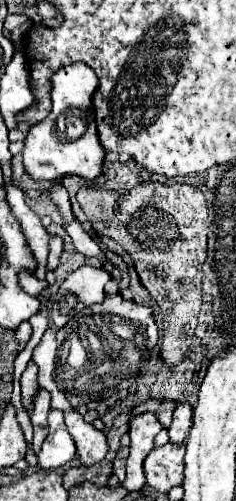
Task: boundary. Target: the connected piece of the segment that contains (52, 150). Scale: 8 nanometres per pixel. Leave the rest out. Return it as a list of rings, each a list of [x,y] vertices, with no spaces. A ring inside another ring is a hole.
[[[69,64],[53,74],[51,114],[35,124],[23,146],[23,166],[31,180],[61,180],[69,174],[97,178],[101,174],[105,152],[97,138],[97,126],[91,108],[91,96],[97,88],[97,76],[87,64]]]

